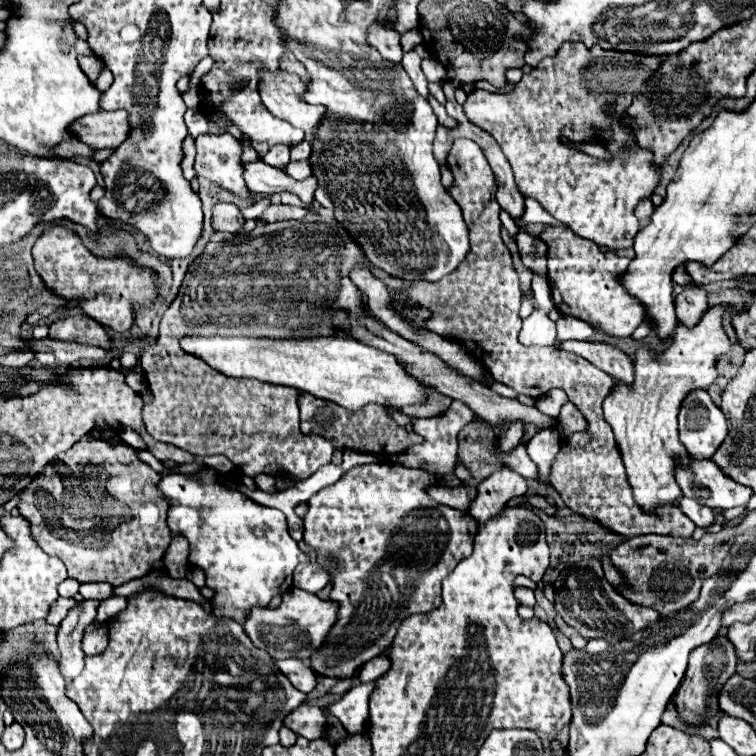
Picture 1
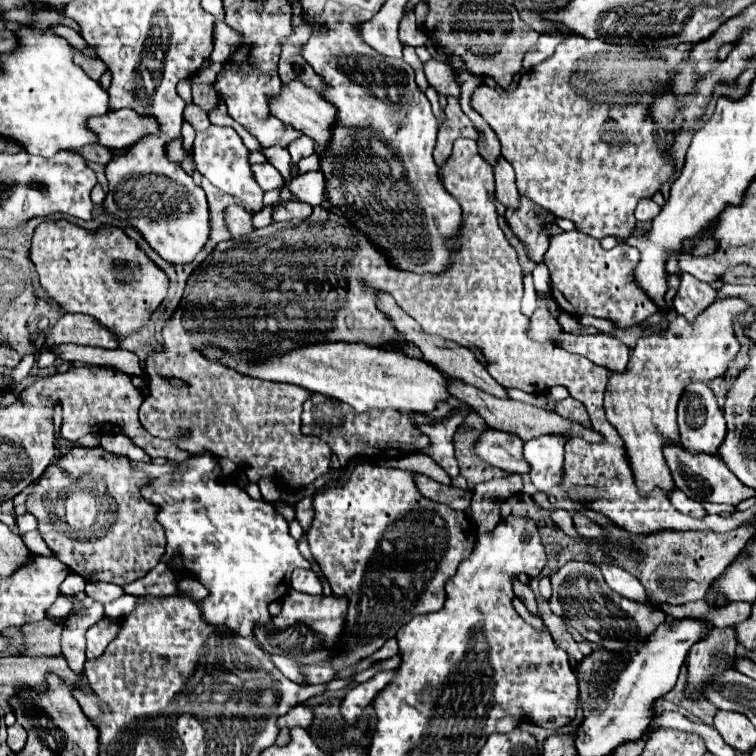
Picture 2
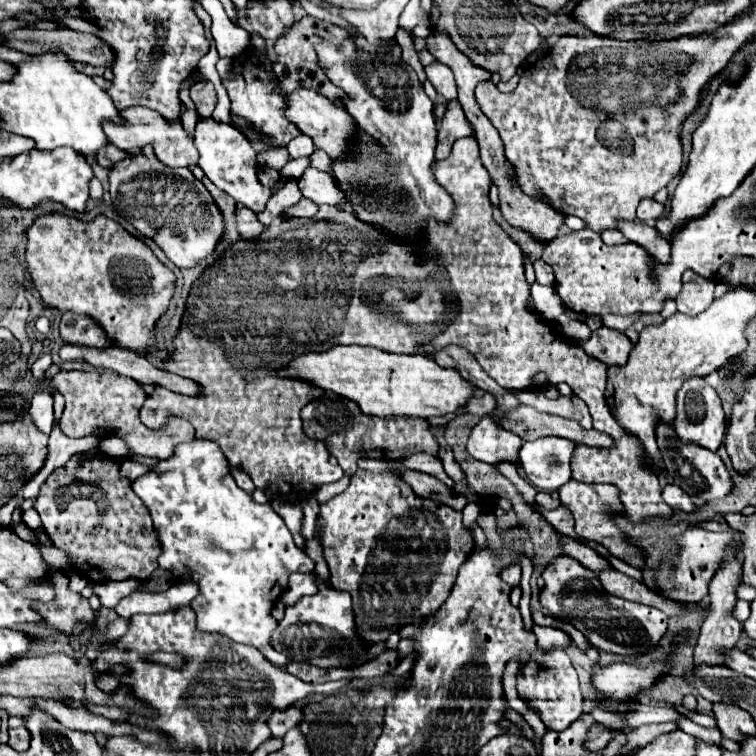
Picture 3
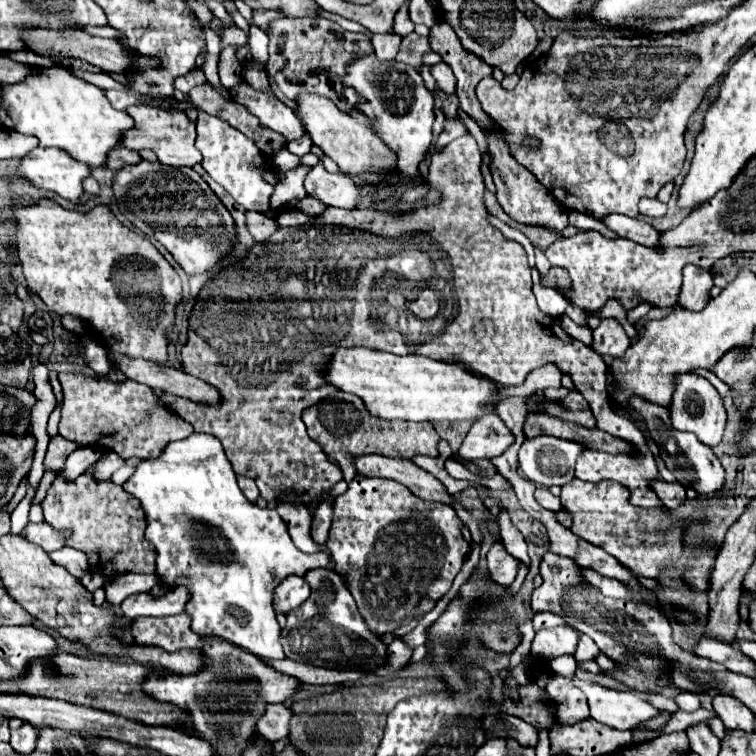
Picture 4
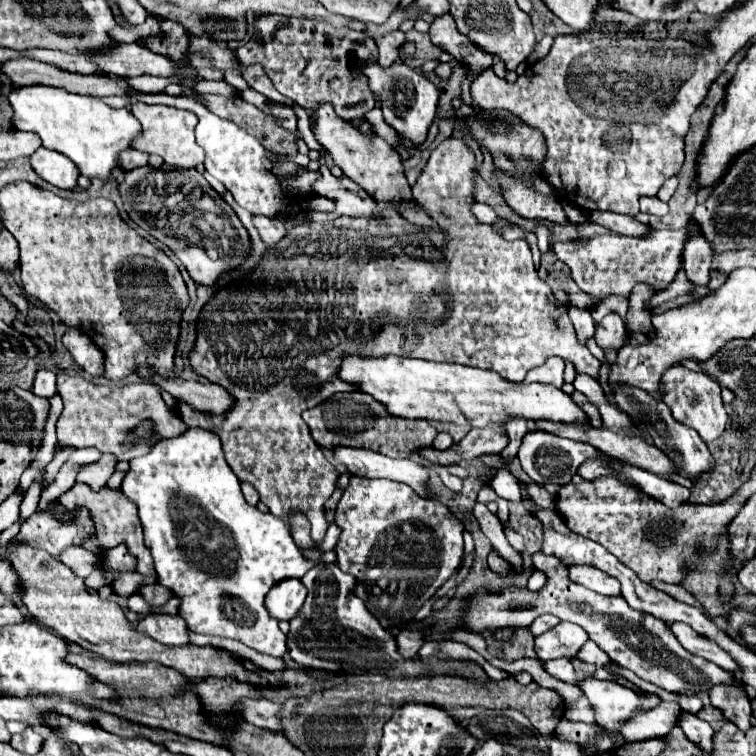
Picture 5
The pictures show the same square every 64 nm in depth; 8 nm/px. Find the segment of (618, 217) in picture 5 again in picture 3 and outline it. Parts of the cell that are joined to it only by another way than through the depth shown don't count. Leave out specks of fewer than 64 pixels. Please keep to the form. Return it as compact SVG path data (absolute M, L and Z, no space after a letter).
M634 220L634 224L620 224L620 232L628 240L632 240L632 242L640 244L642 248L646 248L660 264L664 264L664 262L670 264L670 244L668 244L668 240L664 240L656 232L656 228L648 226L646 222Z

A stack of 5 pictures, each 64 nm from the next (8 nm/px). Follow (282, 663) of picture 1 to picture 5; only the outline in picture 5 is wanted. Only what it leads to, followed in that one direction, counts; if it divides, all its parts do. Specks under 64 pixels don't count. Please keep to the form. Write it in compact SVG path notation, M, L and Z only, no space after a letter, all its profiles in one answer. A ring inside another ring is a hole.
M190 428L178 438L160 440L146 456L130 462L120 490L138 506L144 542L152 552L158 580L180 598L180 616L184 616L188 628L198 634L240 640L256 652L280 658L286 652L286 636L278 628L278 620L268 614L264 598L280 580L302 578L316 564L332 564L336 558L334 550L324 552L318 562L308 560L294 544L284 520L250 506L242 496L236 474L224 460L220 438L208 430ZM174 498L178 498L178 504ZM196 508L200 508L206 518L200 518Z

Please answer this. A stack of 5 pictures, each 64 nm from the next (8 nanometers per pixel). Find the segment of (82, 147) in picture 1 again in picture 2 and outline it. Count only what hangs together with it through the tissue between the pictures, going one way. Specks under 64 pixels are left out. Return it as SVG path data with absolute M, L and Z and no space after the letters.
M88 144L80 150L76 150L76 154L84 156L86 160L92 160L92 162L100 162L100 164L108 164L108 160L112 158L112 152L110 148L106 146L100 146L100 144Z

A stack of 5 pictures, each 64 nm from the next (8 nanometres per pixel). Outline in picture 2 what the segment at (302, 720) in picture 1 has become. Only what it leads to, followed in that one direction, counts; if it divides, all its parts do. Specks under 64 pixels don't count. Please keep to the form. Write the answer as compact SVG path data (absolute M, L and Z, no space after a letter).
M298 704L296 708L292 708L286 716L282 716L282 718L278 720L278 726L280 726L280 728L284 728L284 726L286 726L286 728L296 728L296 726L300 726L300 728L304 728L304 730L310 730L312 720L314 720L312 708Z

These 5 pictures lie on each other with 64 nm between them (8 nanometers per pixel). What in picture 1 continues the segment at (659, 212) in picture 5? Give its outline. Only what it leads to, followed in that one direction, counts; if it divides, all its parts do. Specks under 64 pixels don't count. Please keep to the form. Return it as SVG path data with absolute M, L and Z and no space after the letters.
M650 198L640 200L640 204L638 204L638 206L636 206L636 210L634 210L634 214L636 214L636 218L638 218L638 220L648 220L648 218L652 216L652 212L654 212L654 206L652 206Z

